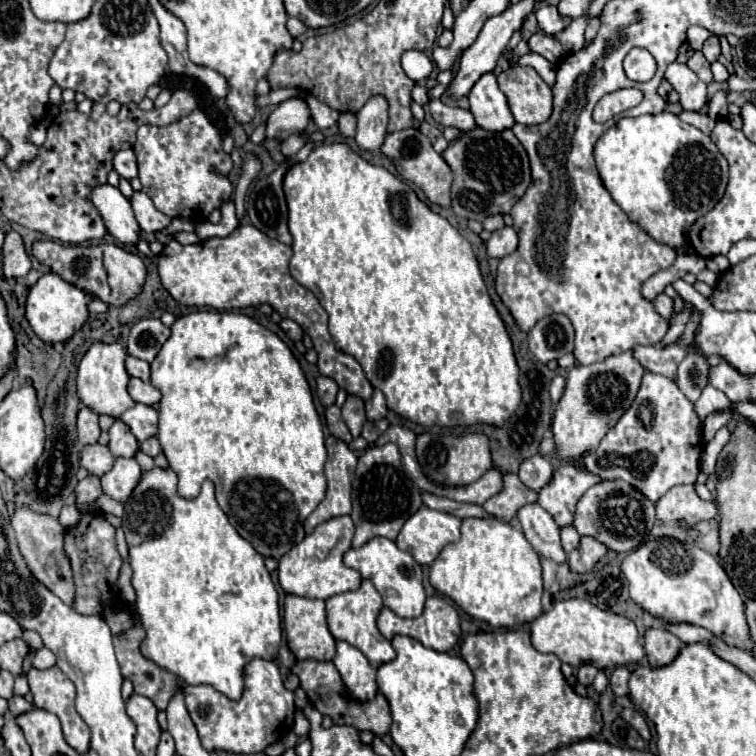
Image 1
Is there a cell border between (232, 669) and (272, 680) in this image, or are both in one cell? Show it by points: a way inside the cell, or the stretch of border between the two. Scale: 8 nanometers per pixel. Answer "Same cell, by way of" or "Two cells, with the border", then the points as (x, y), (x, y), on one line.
Two cells, with the border (184, 684), (211, 685), (220, 693), (226, 695), (226, 697), (238, 700), (242, 696), (244, 688), (244, 665), (254, 657), (276, 661)

